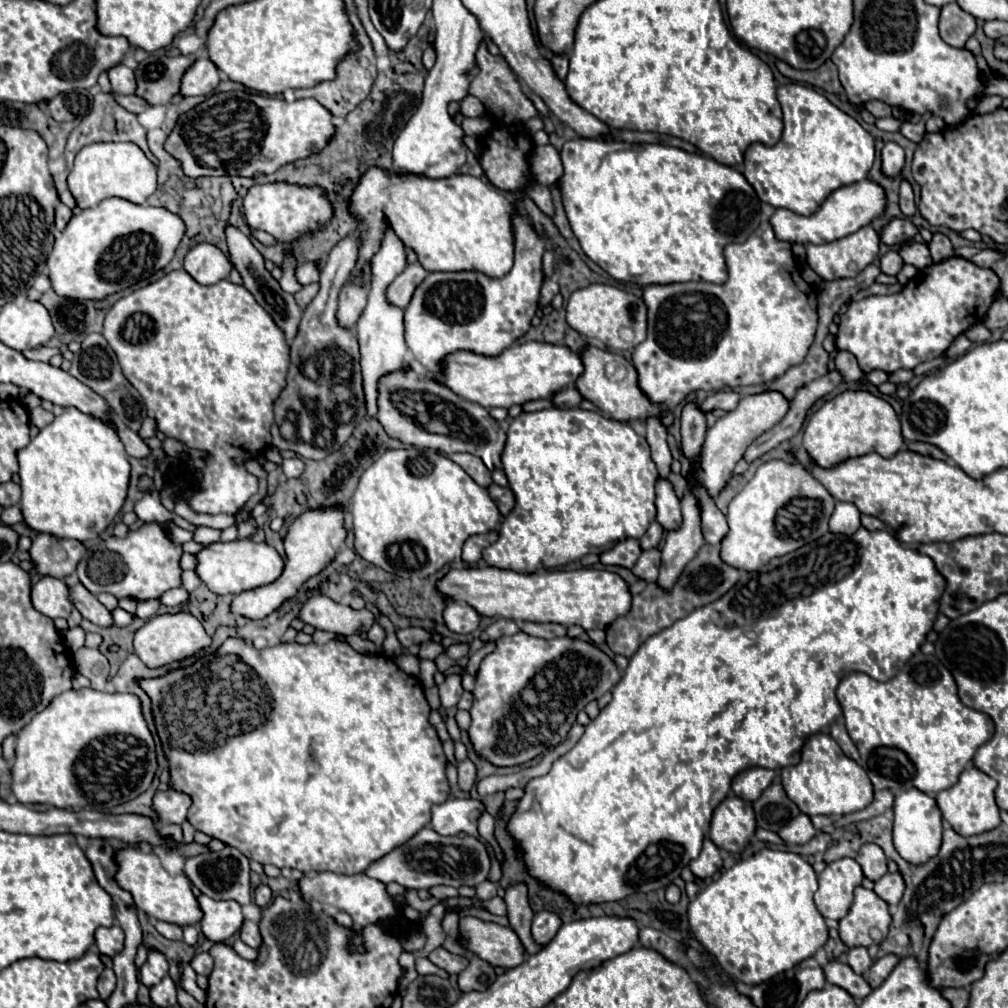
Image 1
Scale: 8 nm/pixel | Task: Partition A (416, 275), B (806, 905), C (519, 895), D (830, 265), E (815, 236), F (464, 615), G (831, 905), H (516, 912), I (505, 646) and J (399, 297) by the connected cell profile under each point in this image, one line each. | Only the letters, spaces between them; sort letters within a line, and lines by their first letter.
A J
B
C H
D
E
F
G
I

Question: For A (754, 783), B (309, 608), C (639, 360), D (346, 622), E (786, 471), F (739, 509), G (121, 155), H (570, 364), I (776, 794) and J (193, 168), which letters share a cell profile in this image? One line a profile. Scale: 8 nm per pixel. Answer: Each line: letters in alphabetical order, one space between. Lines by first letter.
A
B D
C
E F
G
H
I
J

